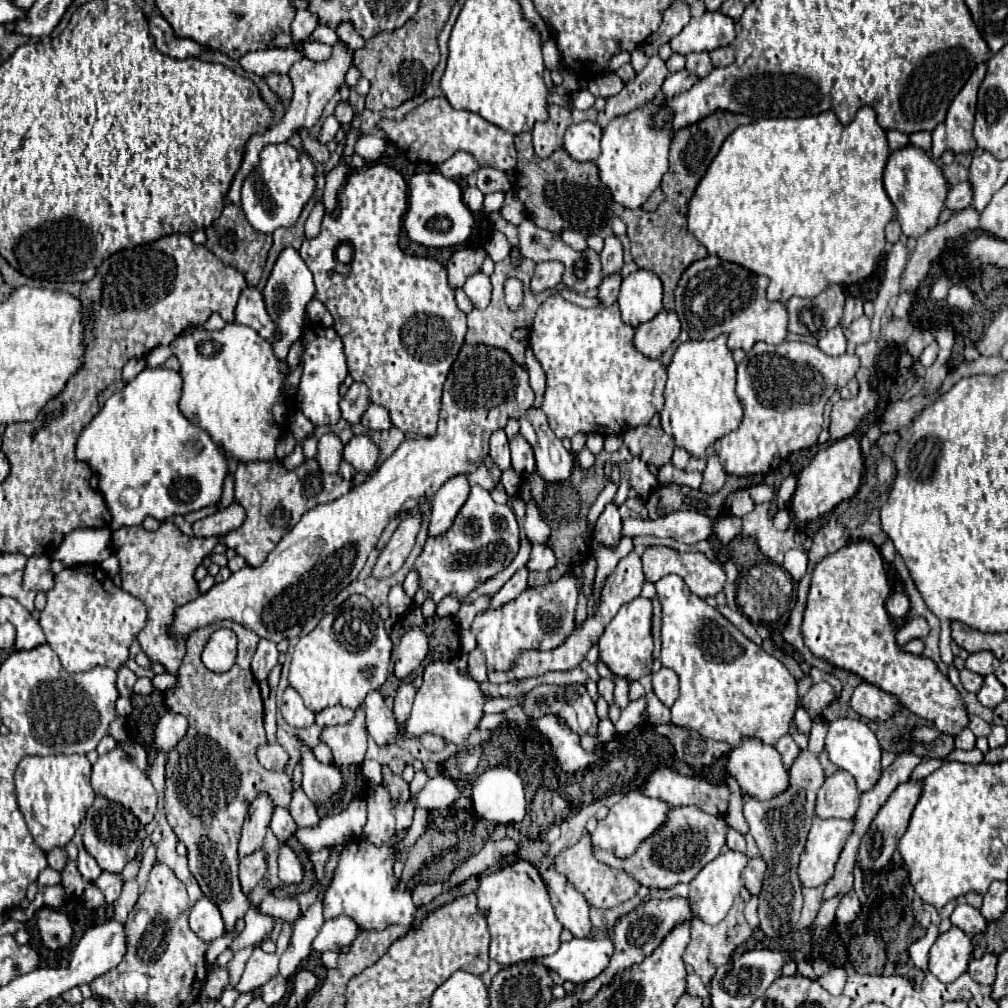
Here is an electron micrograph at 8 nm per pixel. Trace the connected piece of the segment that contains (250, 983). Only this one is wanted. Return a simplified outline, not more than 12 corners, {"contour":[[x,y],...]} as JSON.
{"contour":[[258,946],[235,986],[247,992],[277,976],[277,958]]}

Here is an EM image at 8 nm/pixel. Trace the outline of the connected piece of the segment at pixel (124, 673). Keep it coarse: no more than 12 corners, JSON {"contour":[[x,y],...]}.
{"contour":[[127,666],[117,670],[121,696],[131,696],[137,674]]}

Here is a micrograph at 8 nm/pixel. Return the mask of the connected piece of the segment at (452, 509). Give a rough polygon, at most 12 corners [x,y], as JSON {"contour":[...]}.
{"contour":[[463,474],[441,486],[431,502],[429,536],[453,526],[469,496]]}

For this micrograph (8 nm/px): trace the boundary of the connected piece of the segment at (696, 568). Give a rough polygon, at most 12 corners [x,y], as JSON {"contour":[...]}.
{"contour":[[651,546],[647,582],[677,574],[701,598],[721,592],[725,572],[701,552]]}

